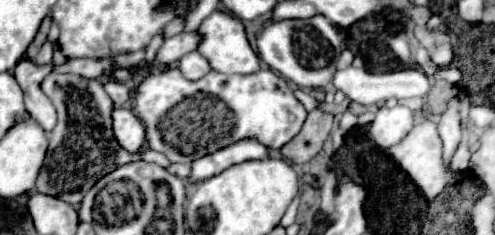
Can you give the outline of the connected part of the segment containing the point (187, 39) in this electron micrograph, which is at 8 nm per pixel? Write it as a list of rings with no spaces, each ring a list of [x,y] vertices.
[[[183,32],[183,34],[177,34],[173,38],[167,38],[165,44],[159,48],[153,66],[165,64],[165,62],[167,64],[169,62],[179,62],[185,54],[189,54],[189,52],[193,52],[197,48],[197,42],[199,42],[197,32]]]

